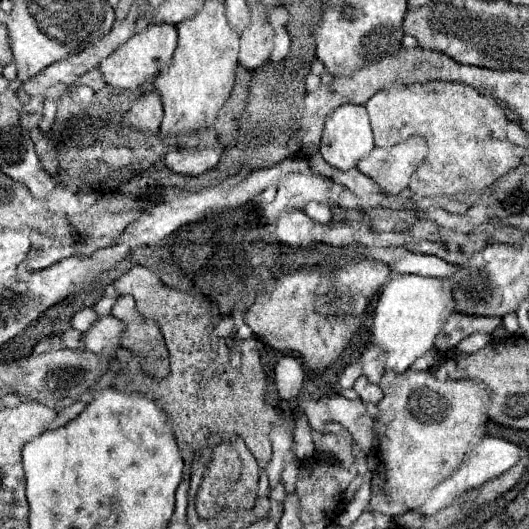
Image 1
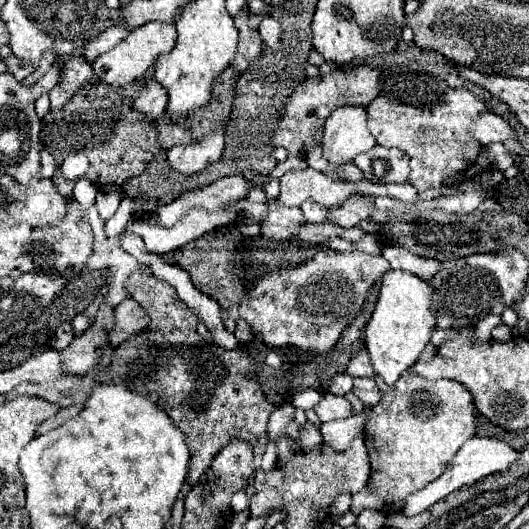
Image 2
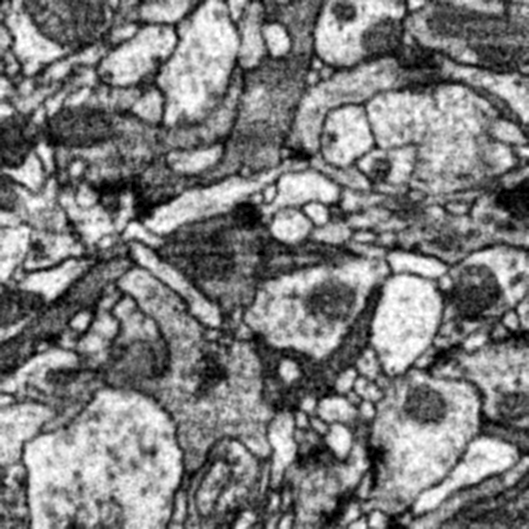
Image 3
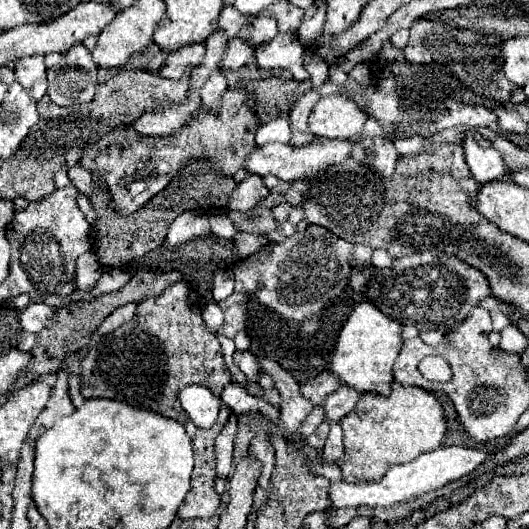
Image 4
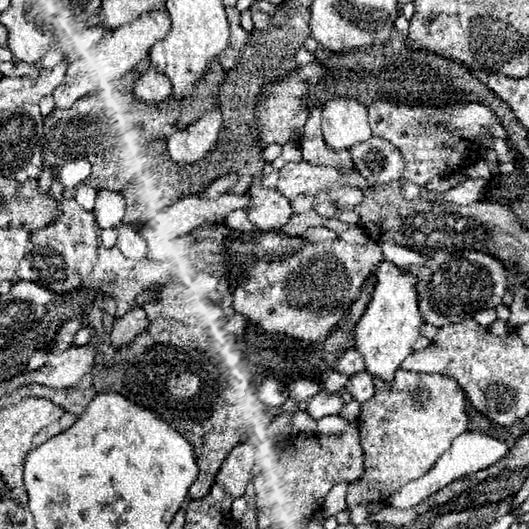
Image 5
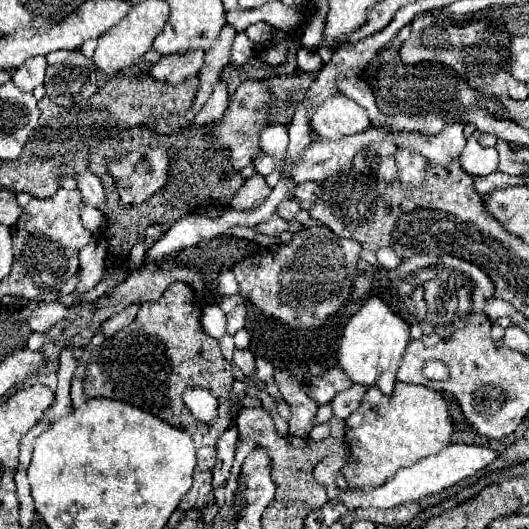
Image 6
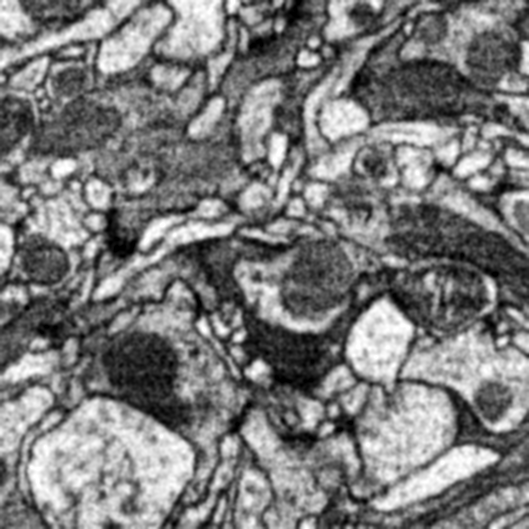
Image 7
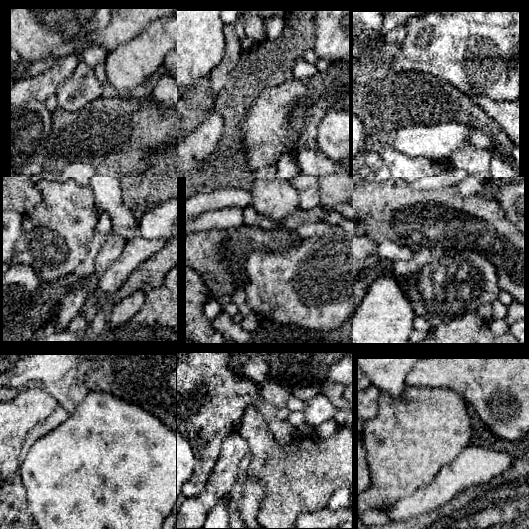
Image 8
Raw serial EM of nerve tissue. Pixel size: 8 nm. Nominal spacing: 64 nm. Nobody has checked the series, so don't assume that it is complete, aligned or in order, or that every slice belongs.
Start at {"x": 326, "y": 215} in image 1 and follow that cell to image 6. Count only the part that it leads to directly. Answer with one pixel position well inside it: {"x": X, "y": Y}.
{"x": 287, "y": 211}

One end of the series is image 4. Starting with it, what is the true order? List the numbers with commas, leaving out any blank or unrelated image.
4, 6, 7, 8, 5, 2, 3, 1

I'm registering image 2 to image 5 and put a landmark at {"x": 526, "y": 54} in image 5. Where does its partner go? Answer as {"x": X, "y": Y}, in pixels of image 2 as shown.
{"x": 528, "y": 60}

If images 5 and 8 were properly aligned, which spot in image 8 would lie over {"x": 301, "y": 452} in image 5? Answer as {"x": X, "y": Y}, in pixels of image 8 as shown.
{"x": 304, "y": 456}

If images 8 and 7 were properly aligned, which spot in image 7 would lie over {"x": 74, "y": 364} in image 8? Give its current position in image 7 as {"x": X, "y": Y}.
{"x": 75, "y": 362}

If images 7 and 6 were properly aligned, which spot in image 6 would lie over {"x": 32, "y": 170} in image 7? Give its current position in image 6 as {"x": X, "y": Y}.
{"x": 32, "y": 170}

